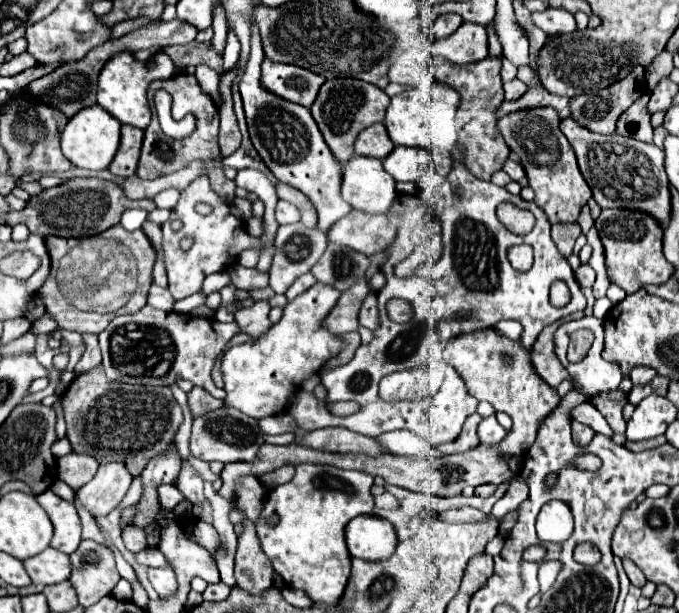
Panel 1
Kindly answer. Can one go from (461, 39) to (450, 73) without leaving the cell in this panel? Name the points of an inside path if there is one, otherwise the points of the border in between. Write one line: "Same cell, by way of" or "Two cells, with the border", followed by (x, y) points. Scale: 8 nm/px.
Two cells, with the border (432, 52), (439, 54), (440, 56), (443, 56), (444, 58), (446, 58), (446, 60), (449, 60), (454, 64), (461, 65), (485, 60), (489, 55)

